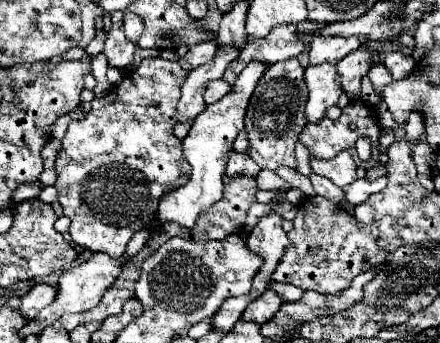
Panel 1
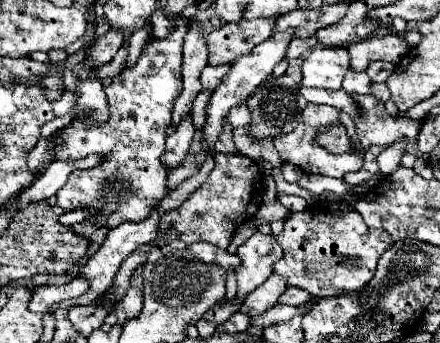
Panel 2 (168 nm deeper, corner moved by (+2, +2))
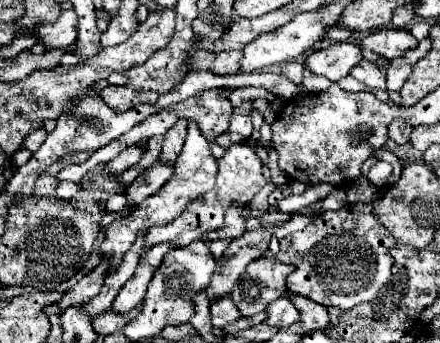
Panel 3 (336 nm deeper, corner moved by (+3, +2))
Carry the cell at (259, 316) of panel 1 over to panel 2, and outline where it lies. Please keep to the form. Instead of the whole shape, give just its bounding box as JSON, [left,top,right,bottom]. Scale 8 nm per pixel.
[241,274,287,316]

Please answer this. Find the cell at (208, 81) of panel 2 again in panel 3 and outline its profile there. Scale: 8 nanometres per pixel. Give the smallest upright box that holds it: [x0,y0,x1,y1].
[212,52,244,74]

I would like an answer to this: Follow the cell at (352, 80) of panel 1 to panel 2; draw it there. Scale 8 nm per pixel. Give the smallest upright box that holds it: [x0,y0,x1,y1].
[349,34,409,72]

